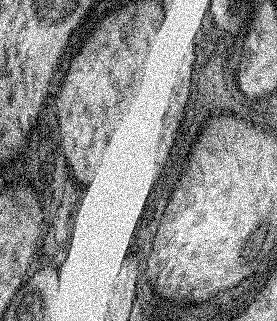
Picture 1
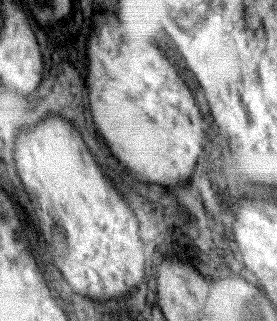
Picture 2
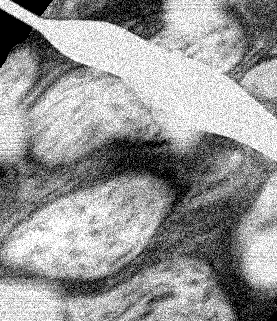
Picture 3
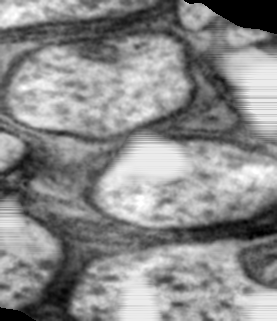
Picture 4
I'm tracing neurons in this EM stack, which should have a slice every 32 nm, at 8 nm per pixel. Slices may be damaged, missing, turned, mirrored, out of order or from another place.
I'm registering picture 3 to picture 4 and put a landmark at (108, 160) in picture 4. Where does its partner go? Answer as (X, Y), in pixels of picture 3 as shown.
(155, 165)

